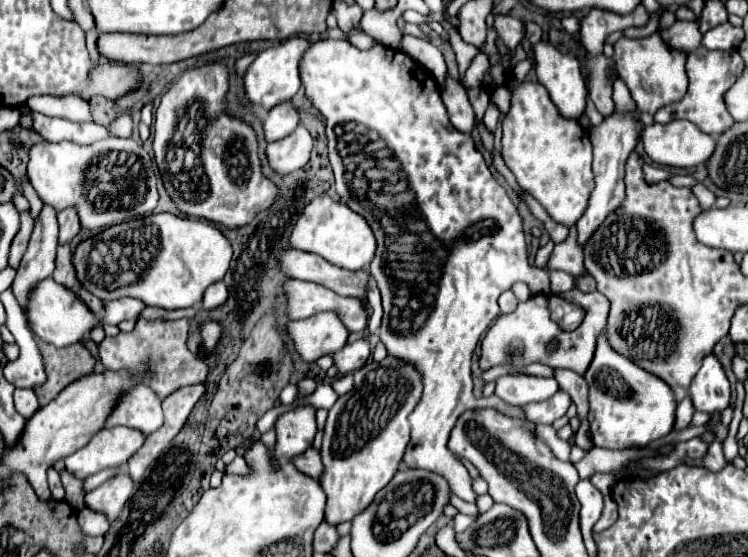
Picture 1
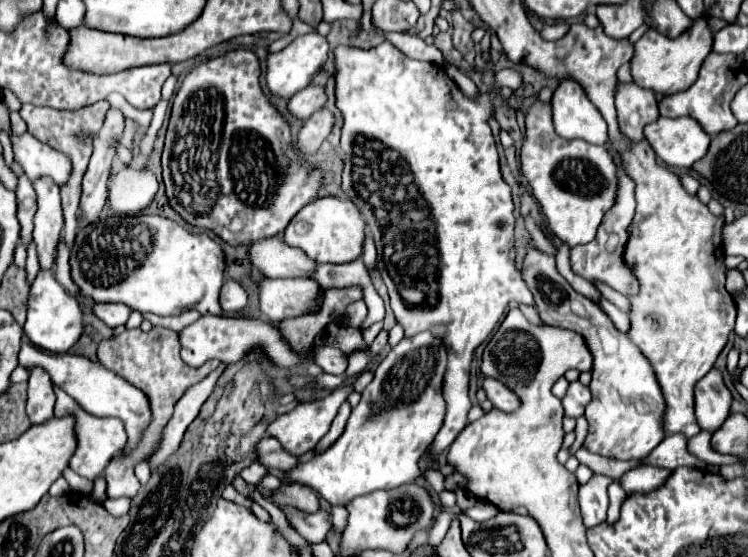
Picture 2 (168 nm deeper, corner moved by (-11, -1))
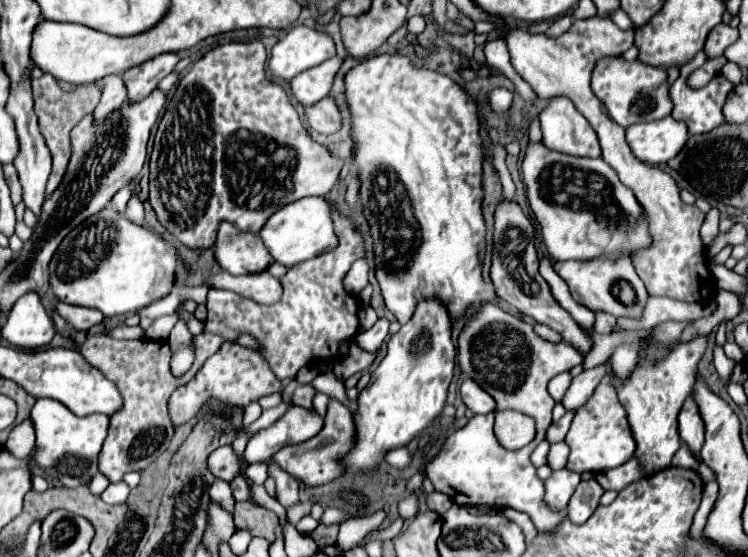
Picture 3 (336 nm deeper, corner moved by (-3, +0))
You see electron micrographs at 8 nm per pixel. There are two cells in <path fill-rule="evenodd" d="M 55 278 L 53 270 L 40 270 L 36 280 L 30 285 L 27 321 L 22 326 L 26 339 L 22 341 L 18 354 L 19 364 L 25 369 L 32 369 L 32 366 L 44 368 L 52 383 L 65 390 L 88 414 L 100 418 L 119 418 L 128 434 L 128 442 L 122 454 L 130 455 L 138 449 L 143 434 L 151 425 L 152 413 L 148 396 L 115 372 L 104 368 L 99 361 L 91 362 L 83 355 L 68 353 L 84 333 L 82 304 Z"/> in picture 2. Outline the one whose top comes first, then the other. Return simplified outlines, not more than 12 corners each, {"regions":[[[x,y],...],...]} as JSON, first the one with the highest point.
{"regions":[[[40,270],[25,338],[60,355],[84,333],[82,304]],[[27,339],[18,359],[44,368],[88,414],[119,418],[122,451],[152,420],[145,392],[83,355],[48,353]]]}

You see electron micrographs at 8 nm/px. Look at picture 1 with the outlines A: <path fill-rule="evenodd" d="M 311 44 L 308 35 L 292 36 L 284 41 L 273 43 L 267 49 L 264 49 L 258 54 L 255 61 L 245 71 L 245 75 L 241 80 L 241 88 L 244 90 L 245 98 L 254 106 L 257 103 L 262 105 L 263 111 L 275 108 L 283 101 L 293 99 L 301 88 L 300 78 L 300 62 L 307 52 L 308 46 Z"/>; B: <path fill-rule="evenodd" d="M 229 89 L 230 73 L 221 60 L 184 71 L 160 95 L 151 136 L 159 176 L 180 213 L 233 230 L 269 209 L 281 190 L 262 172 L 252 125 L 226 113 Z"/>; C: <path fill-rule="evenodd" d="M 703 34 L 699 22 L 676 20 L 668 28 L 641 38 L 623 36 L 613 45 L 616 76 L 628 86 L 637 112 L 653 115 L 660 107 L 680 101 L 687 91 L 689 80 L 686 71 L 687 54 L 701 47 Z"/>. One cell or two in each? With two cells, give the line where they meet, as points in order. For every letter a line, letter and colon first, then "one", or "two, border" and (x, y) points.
A: one
B: one
C: two, border (656, 32), (671, 46), (682, 49), (686, 54)

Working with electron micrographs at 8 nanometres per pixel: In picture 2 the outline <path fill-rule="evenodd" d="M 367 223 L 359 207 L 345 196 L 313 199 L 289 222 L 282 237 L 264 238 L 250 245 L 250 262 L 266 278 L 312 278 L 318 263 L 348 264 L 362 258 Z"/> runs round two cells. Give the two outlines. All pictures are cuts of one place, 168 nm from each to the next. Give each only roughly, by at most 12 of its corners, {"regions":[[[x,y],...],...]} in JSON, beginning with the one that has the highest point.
{"regions":[[[345,196],[313,199],[282,240],[315,263],[362,258],[367,223]],[[280,237],[249,249],[270,279],[312,278],[318,265]]]}

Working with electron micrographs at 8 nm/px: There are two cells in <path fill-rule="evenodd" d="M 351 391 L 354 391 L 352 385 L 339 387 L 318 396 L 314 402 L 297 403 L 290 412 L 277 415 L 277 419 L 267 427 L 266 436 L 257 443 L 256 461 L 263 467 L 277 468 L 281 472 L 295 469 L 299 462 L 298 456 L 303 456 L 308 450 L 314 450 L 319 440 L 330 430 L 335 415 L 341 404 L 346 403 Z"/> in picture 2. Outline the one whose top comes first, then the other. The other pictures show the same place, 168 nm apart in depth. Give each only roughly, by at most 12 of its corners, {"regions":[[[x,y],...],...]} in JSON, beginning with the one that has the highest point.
{"regions":[[[352,385],[297,403],[267,433],[290,454],[314,450]],[[269,433],[257,443],[256,461],[281,472],[295,469],[298,456]]]}

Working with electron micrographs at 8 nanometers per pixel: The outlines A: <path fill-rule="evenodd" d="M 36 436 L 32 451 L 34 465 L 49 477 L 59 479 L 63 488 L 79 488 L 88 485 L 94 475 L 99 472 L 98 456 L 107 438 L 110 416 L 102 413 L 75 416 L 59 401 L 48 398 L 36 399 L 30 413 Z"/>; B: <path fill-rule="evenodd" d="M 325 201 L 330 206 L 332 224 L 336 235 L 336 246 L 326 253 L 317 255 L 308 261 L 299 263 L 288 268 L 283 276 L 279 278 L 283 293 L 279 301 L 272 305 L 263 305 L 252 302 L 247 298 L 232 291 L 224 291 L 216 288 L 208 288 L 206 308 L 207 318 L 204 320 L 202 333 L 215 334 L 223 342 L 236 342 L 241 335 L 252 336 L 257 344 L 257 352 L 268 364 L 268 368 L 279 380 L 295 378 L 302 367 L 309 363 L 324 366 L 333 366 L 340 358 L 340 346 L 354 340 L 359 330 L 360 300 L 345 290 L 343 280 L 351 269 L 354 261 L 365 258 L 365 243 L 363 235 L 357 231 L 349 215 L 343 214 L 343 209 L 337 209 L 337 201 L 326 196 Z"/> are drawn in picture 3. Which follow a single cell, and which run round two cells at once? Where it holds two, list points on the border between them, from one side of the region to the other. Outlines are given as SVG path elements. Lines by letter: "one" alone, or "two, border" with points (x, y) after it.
A: one
B: one

